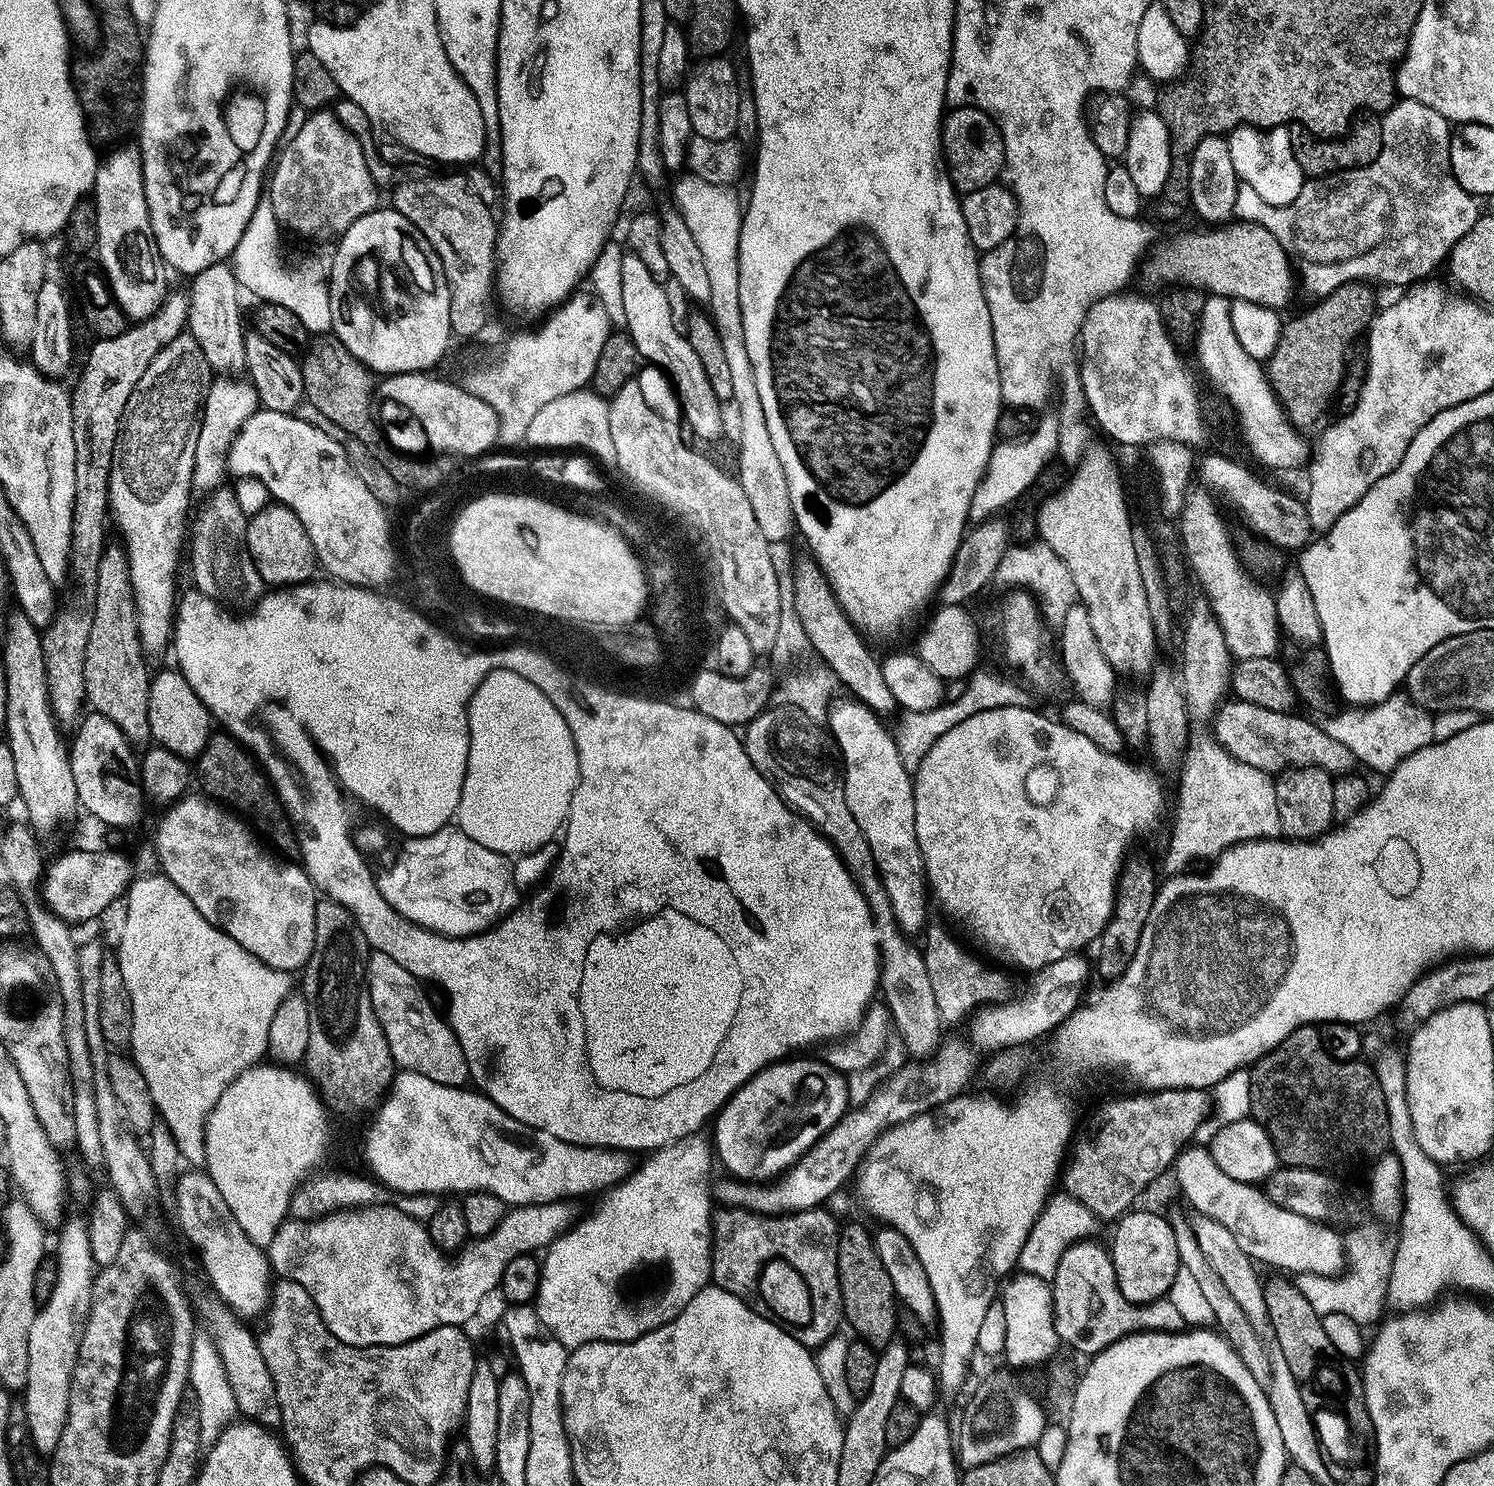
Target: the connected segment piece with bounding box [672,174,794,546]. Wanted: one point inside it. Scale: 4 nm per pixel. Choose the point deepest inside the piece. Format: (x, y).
(712, 211)

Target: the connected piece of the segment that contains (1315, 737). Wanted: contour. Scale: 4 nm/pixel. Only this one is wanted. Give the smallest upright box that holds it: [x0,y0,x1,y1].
[1211,699,1357,778]

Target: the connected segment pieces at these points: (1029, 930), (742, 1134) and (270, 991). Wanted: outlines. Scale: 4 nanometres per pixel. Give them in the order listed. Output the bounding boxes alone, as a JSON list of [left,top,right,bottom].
[[912,705,1164,974],[714,1058,850,1182],[114,874,293,1166]]

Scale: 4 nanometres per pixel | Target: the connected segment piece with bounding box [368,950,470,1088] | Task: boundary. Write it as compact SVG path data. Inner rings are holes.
M372 950L368 953L368 989L370 1002L374 1002L374 1014L378 1014L378 1022L386 1034L386 1042L390 1046L393 1061L405 1072L426 1074L430 1082L438 1082L444 1088L463 1088L469 1083L468 1063L466 1054L462 1054L462 1046L452 1032L452 1026L443 1015L436 1013L434 1005L428 1001L428 996L423 992L421 981L416 979L410 970L398 966L390 954Z

